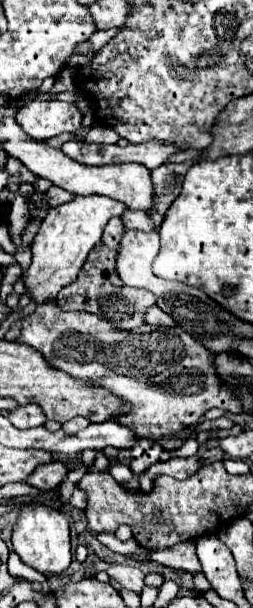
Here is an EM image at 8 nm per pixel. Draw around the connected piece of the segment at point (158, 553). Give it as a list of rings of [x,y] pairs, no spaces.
[[[183,542],[173,548],[165,548],[165,550],[151,550],[149,554],[151,554],[151,560],[165,564],[169,568],[187,570],[191,576],[203,572],[201,564],[195,556],[195,542]]]

